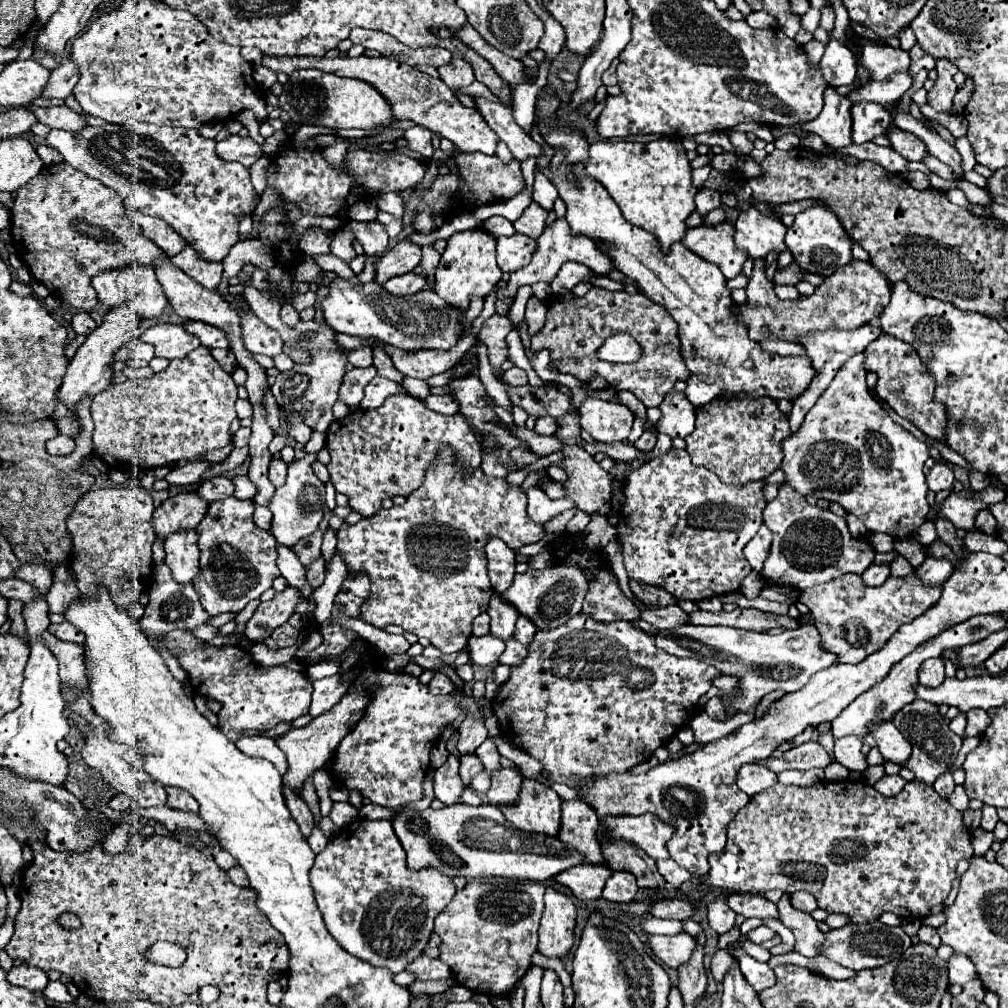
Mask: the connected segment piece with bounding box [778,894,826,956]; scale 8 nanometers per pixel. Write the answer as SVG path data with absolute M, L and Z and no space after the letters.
M786 894L778 902L778 912L780 912L780 922L796 936L794 950L802 956L818 956L826 938L818 930L818 924L812 920L812 916L802 914L802 910L794 910L794 906L786 902Z

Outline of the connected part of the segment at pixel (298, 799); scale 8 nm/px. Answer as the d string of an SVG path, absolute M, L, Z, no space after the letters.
M284 786L284 800L286 800L286 806L288 806L292 818L300 826L300 832L304 834L304 838L308 838L312 828L314 828L314 816L310 812L310 808L306 806L306 802L302 800L302 796L298 792L294 792L286 786Z

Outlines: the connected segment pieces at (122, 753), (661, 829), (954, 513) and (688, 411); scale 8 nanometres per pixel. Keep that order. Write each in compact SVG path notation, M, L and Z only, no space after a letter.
M82 690L78 702L72 704L72 712L80 712L84 714L86 722L90 722L92 726L92 734L86 738L84 748L82 748L82 758L86 760L86 764L90 764L94 770L98 770L106 780L110 780L114 784L114 788L118 792L128 794L134 802L136 808L150 808L150 806L162 806L166 804L166 792L164 792L164 784L150 778L144 770L144 762L142 758L138 758L134 752L130 752L124 744L116 744L108 738L106 730L104 730L104 722L94 714L94 708L90 706L90 696L88 690Z
M656 814L642 816L618 816L604 818L602 824L612 832L614 838L624 838L640 846L652 858L670 858L666 842L674 834L674 826L660 820Z
M992 484L980 492L952 492L938 508L938 514L946 514L946 518L950 518L956 528L974 530L976 514L996 502L1002 502L1004 498L1006 492Z
M670 390L662 404L658 406L660 420L656 422L656 430L662 434L668 434L670 438L686 438L694 430L694 406L688 402L684 392Z

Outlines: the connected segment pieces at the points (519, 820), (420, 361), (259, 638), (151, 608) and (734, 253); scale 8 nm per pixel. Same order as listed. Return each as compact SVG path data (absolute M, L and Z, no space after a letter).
M526 778L522 782L518 802L502 804L500 810L504 818L520 830L556 836L560 822L560 804L562 800L552 788Z
M496 286L484 300L484 308L478 314L478 318L474 322L470 322L472 326L466 330L466 334L462 336L462 340L458 340L458 344L448 350L448 352L432 352L432 350L420 350L418 354L402 354L402 350L388 350L388 356L392 358L394 366L410 378L418 378L418 380L428 380L434 374L442 374L452 370L454 366L458 366L464 358L464 354L474 346L474 340L478 340L478 332L482 328L482 324L494 314L494 298L499 288Z
M288 586L284 592L276 594L270 602L260 602L260 606L246 624L244 636L248 636L252 642L264 642L278 626L288 622L300 600L302 600L300 592Z
M166 564L156 566L154 570L154 584L150 588L150 604L146 606L146 614L142 618L142 626L146 634L168 634L178 628L196 628L200 624L206 624L210 616L206 610L202 610L202 604L198 600L198 594L194 592L192 584L180 584L172 578L172 572Z
M720 222L716 226L702 224L698 228L690 228L682 238L682 244L704 260L718 264L726 278L734 278L736 274L740 274L742 264L748 258L746 250L736 248L734 226L730 222Z

